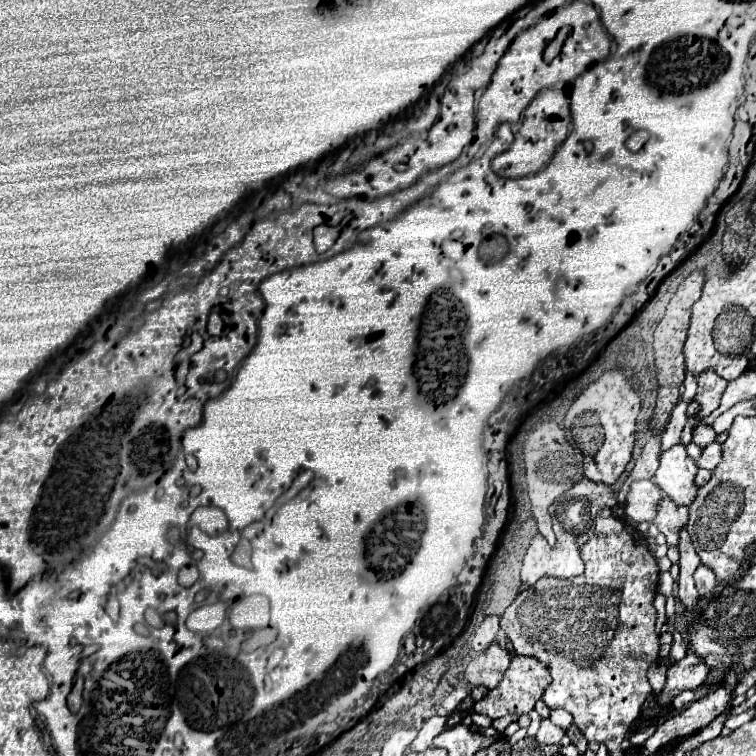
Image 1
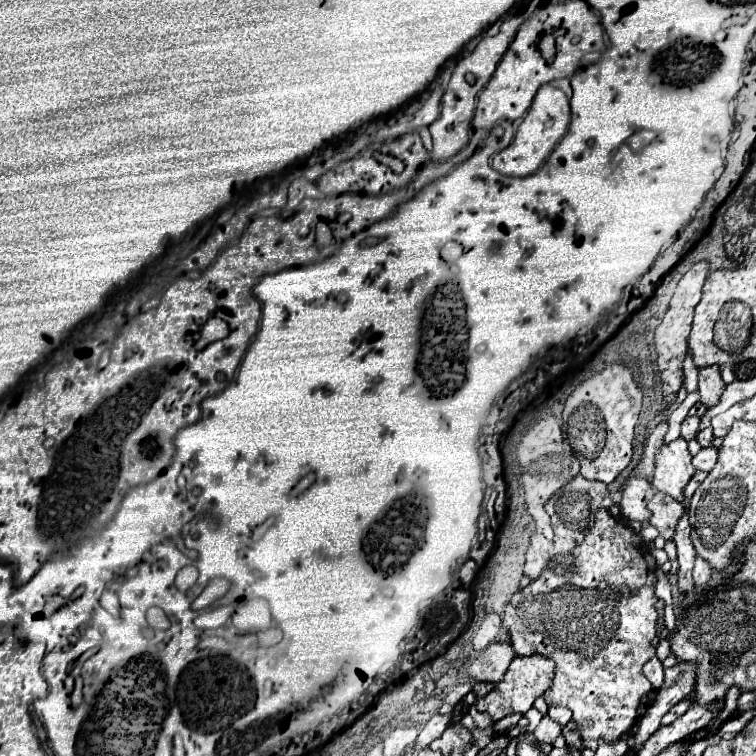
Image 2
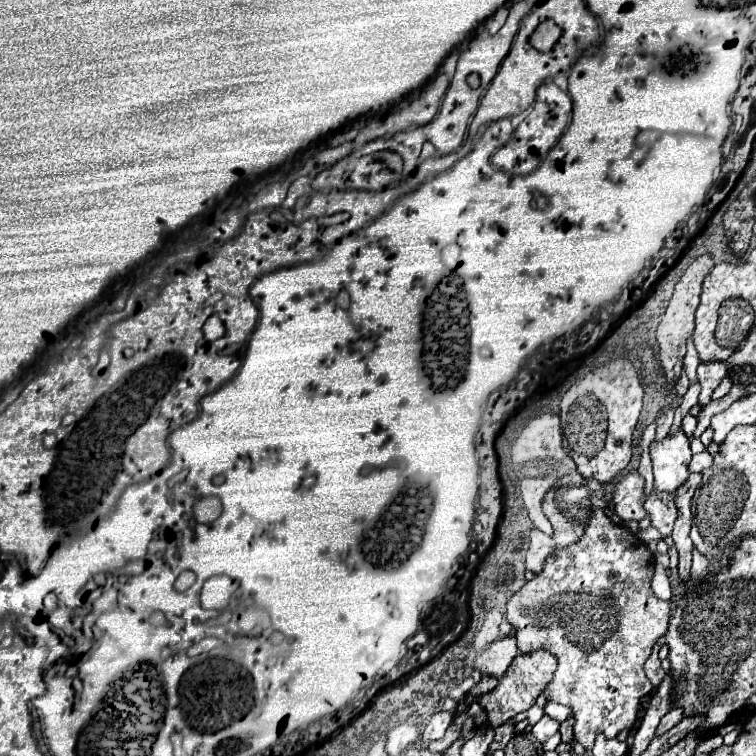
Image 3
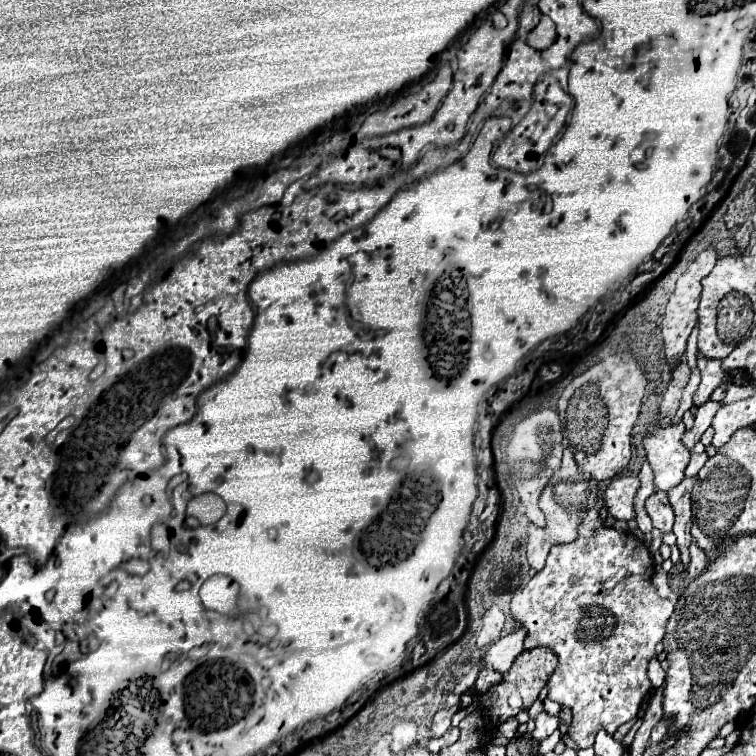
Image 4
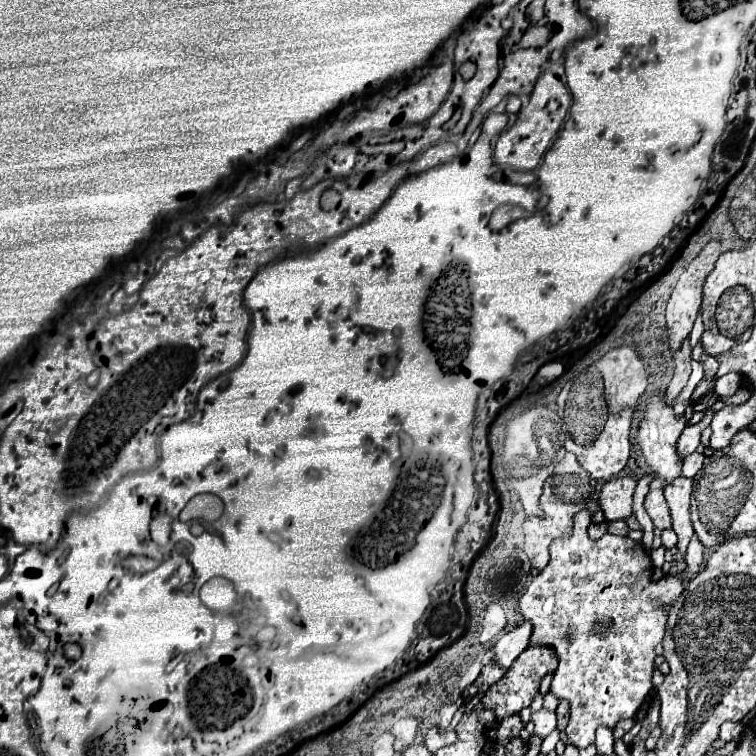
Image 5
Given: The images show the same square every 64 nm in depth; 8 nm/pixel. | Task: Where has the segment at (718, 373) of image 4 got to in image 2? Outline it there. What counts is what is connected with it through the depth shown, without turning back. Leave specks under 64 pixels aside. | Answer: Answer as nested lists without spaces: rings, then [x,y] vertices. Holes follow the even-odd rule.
[[[704,366],[700,370],[700,402],[704,406],[714,406],[716,400],[720,400],[722,392],[724,392],[724,382],[722,382],[722,374],[720,374],[720,368],[718,366]]]

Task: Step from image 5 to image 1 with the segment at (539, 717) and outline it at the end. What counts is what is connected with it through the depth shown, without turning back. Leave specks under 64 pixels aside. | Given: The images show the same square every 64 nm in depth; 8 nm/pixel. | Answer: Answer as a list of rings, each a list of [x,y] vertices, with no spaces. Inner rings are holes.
[[[542,720],[540,728],[538,728],[538,734],[536,734],[536,740],[540,744],[560,744],[560,738],[564,736],[564,730],[556,724],[552,724],[550,720]]]

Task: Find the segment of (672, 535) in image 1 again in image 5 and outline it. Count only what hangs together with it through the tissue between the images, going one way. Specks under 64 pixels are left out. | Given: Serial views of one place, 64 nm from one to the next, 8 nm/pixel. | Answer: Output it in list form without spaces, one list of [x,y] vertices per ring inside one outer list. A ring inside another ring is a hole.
[[[650,488],[648,496],[646,496],[646,512],[650,514],[652,522],[656,528],[660,530],[666,530],[666,528],[672,528],[672,520],[670,520],[670,510],[668,510],[668,504],[666,504],[666,498],[664,498],[664,492],[662,488]]]

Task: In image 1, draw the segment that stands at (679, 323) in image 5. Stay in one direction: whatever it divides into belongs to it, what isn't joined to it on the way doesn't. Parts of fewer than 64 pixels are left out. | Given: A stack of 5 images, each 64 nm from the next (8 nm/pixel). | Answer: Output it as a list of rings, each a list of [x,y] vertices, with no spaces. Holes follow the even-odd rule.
[[[694,270],[676,290],[674,298],[668,304],[668,310],[662,322],[656,326],[654,332],[654,356],[656,368],[670,368],[676,362],[684,364],[684,342],[688,336],[690,326],[690,310],[692,304],[700,298],[704,286],[702,270]]]

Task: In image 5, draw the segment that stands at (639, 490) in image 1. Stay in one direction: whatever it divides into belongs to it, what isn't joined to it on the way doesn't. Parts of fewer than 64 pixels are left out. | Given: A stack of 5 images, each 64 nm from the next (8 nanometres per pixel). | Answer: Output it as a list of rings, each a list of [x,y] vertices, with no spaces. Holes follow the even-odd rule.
[[[612,478],[602,486],[598,504],[606,520],[624,520],[632,514],[632,494],[636,488],[634,478]]]

